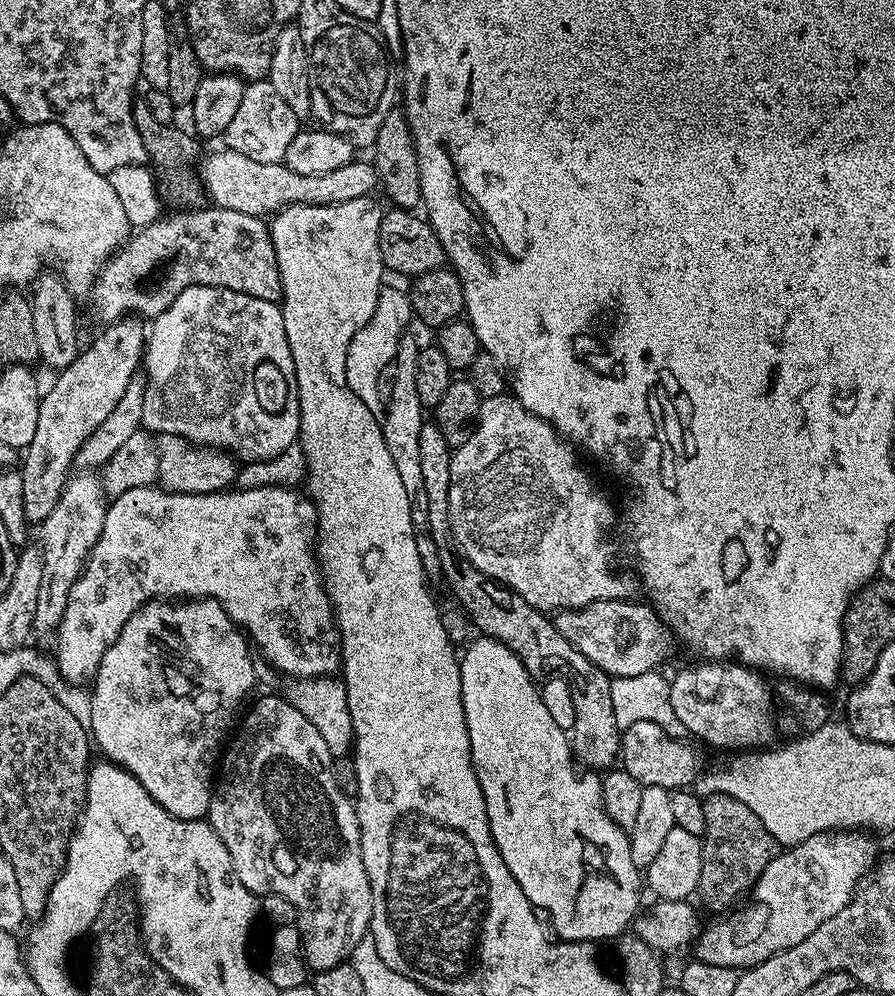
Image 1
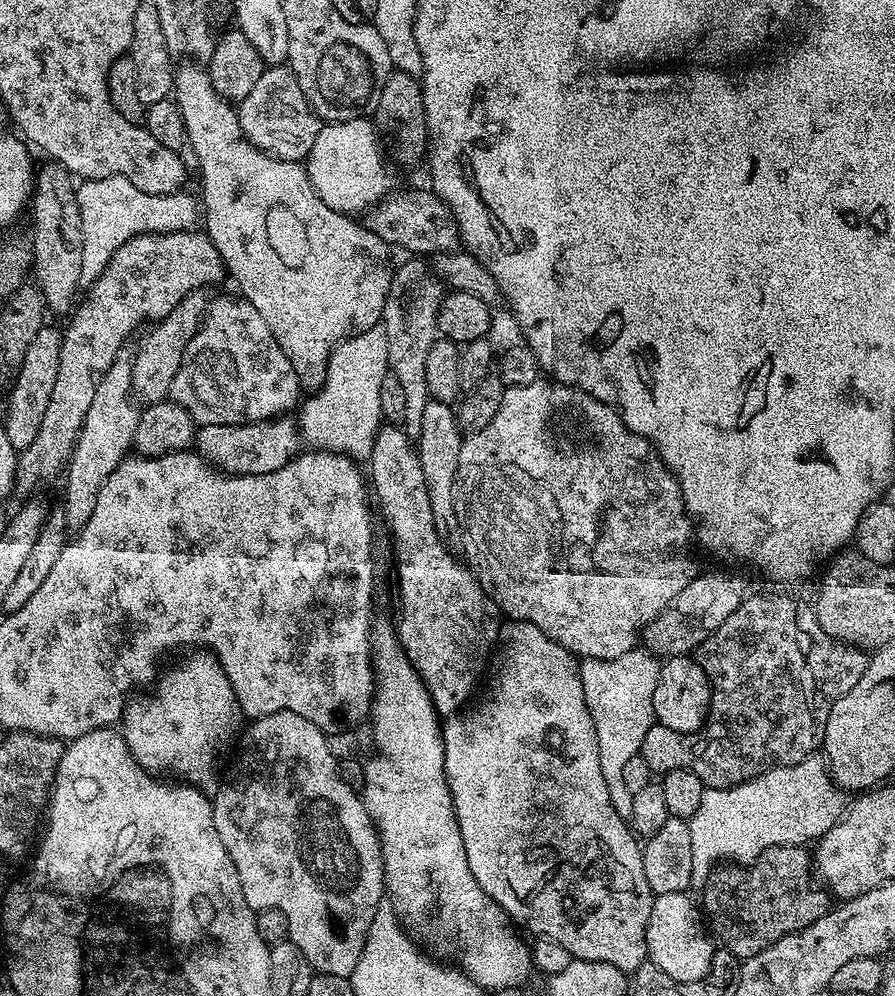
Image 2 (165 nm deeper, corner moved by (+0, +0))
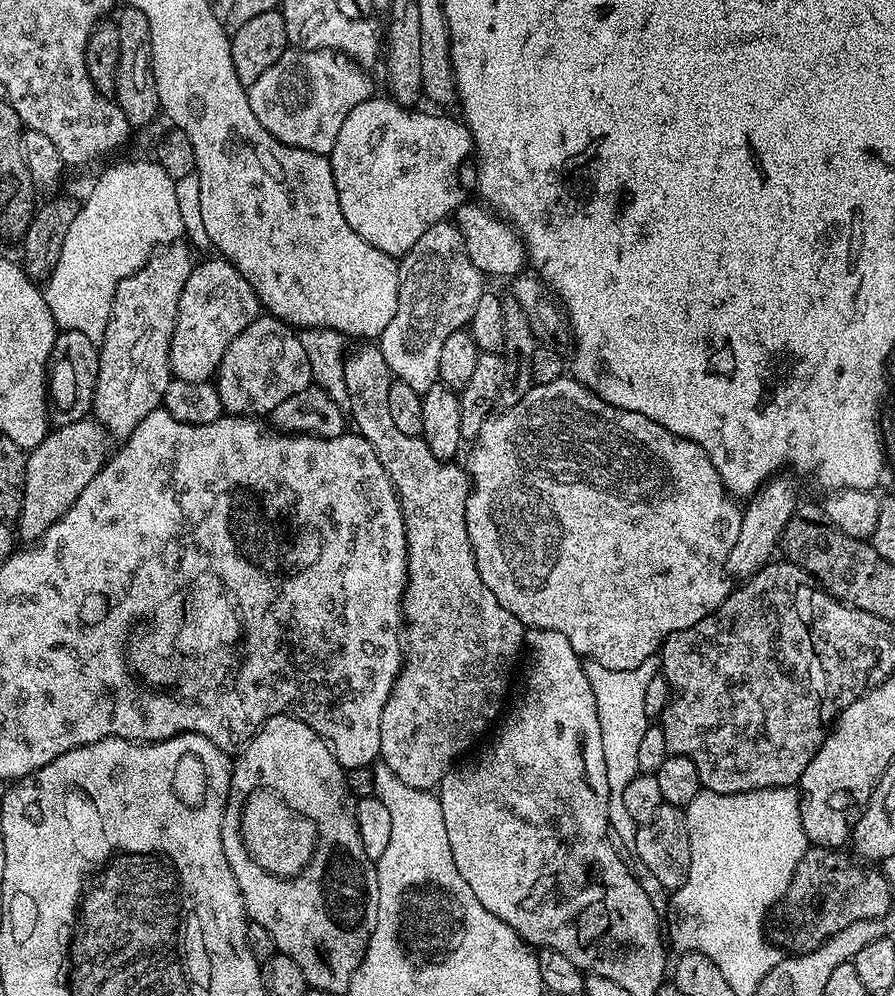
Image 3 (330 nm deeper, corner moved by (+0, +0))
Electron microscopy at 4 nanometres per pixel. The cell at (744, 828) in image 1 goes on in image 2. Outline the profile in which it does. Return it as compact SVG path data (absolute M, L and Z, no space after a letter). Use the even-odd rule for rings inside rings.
M783 844L782 846L774 846L768 848L757 860L753 860L747 866L720 866L709 875L704 888L704 902L702 901L702 912L706 917L707 923L710 925L710 932L713 937L728 951L734 954L736 959L743 962L746 958L754 958L754 954L762 954L762 950L766 950L770 946L774 946L774 942L778 942L782 938L786 938L795 932L801 932L806 926L810 926L814 922L818 922L818 918L822 918L828 913L830 907L830 896L827 891L821 890L819 887L812 888L814 860L810 855L807 847L798 844Z

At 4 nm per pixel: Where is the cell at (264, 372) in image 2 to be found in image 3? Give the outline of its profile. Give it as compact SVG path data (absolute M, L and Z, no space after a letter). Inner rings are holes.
M261 314L254 322L250 322L250 326L246 326L246 330L242 330L242 334L234 338L234 342L230 342L216 368L214 383L225 413L233 416L264 418L276 409L278 402L286 402L286 398L294 398L298 390L306 390L306 386L313 383L310 358L306 358L306 350L302 346L299 335L289 325L283 320L276 319L275 316Z

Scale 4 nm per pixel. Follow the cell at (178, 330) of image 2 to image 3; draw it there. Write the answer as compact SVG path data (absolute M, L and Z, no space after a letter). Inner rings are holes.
M215 258L216 260L204 260L193 267L190 278L186 278L186 286L182 286L182 298L178 298L178 318L174 326L174 334L170 342L170 366L172 367L172 375L177 380L185 380L186 382L202 382L203 380L211 381L216 375L216 368L222 360L222 354L226 352L230 346L230 342L234 342L234 338L238 334L242 334L242 330L246 330L246 326L250 326L250 322L254 322L257 316L261 315L260 299L254 294L254 290L250 286L250 282L246 282L246 278L242 278L242 274L238 274L238 270L229 260L223 258Z

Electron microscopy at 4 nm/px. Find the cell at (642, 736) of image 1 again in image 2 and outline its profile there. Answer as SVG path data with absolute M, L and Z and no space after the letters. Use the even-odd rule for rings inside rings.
M749 595L738 610L700 644L698 661L712 687L712 704L708 707L704 727L695 734L685 734L653 723L652 728L646 730L646 738L640 740L638 755L653 774L688 768L698 774L707 787L733 788L772 768L797 764L819 753L828 709L862 678L868 669L869 657L865 649L830 638L816 620L815 611L809 605L807 608L799 604L794 597Z

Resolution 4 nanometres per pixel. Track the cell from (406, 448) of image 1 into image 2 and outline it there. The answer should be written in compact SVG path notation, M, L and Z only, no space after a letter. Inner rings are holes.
M408 258L404 265L397 267L392 273L390 290L384 299L384 315L382 327L386 330L386 346L388 347L388 367L391 375L398 378L398 383L406 393L406 418L402 421L402 427L409 438L419 437L422 430L422 410L426 410L430 399L426 390L426 354L430 346L438 338L438 310L440 303L446 295L445 285L438 279L431 267L420 258Z

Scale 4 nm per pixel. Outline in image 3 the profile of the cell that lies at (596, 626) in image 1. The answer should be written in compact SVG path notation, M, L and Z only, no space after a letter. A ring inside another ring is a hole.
M777 474L747 504L743 509L742 530L738 530L738 542L734 542L728 559L728 575L732 578L750 577L775 557L772 555L780 548L780 535L784 533L786 522L790 522L792 513L798 507L796 484L787 480L784 474Z

